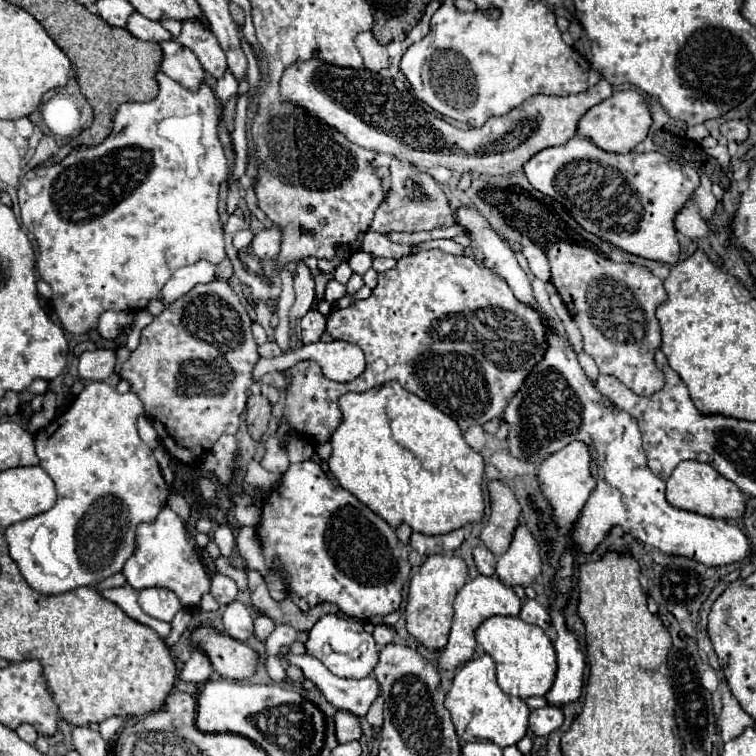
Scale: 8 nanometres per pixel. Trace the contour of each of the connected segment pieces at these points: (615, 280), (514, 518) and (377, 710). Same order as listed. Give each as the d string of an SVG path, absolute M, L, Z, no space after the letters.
M556 242L546 250L546 258L550 262L550 282L556 292L562 296L570 316L584 336L584 352L594 358L600 368L600 374L610 374L618 378L626 388L640 396L650 396L664 386L664 374L654 366L654 350L660 348L660 326L654 316L656 308L666 300L666 292L662 288L662 280L656 278L650 270L638 264L618 264L612 262L590 248Z
M500 480L488 482L488 496L490 496L492 512L480 538L494 556L500 556L508 550L512 542L512 534L514 534L514 528L518 526L522 508L514 492Z
M378 696L378 698L374 700L374 706L368 710L368 714L366 714L366 720L368 720L368 724L370 724L372 728L376 728L376 730L380 730L380 728L382 728L382 724L384 724L382 696Z

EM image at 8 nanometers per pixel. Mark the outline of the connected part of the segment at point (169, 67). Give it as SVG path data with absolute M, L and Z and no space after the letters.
M176 38L166 40L160 46L164 50L164 60L160 70L168 74L172 80L176 80L178 84L186 86L188 90L196 90L204 80L204 70L198 58L194 56L194 52L178 44Z

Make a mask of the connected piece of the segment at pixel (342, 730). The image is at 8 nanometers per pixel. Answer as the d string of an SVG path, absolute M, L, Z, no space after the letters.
M338 712L336 714L336 736L338 736L340 744L360 740L362 728L360 728L358 716L354 716L350 712Z

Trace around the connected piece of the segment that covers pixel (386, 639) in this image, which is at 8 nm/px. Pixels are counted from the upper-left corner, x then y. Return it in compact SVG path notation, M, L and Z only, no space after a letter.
M376 624L376 630L374 630L374 640L376 644L382 648L386 644L390 644L394 640L394 630L392 626L386 626L386 624Z

